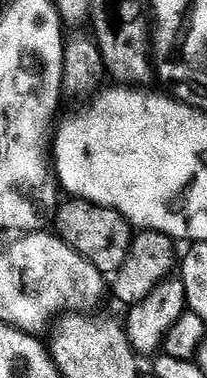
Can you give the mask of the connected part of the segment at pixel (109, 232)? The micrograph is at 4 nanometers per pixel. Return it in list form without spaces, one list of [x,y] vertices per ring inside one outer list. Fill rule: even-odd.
[[[79,199],[65,200],[56,210],[54,229],[61,240],[102,274],[119,274],[129,264],[134,249],[134,227],[110,207]]]

